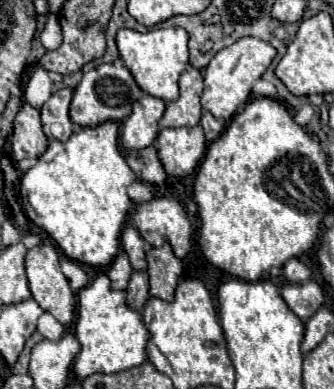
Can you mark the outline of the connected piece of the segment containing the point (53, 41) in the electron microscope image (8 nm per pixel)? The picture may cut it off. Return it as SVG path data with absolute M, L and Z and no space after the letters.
M48 14L44 30L40 32L40 42L42 42L42 46L46 50L54 50L54 48L60 46L60 42L62 42L62 30L60 30L60 24L58 24L58 16Z

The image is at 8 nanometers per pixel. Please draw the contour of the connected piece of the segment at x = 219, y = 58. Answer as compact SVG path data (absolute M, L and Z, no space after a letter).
M240 38L232 46L220 50L204 70L204 92L200 96L202 110L210 112L214 118L230 120L236 114L238 106L248 100L252 84L264 74L274 56L274 46L258 38Z

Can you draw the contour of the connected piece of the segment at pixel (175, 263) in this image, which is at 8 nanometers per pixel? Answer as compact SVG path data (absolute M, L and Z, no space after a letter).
M170 244L160 248L150 248L146 254L148 278L150 278L150 296L156 296L164 302L174 300L174 290L182 274L182 262L174 256Z

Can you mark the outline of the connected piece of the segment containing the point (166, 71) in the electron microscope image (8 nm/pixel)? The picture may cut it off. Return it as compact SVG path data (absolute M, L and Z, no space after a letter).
M152 28L144 34L136 30L118 30L116 46L124 66L132 72L142 92L164 102L178 98L178 78L188 66L188 34L184 28Z

